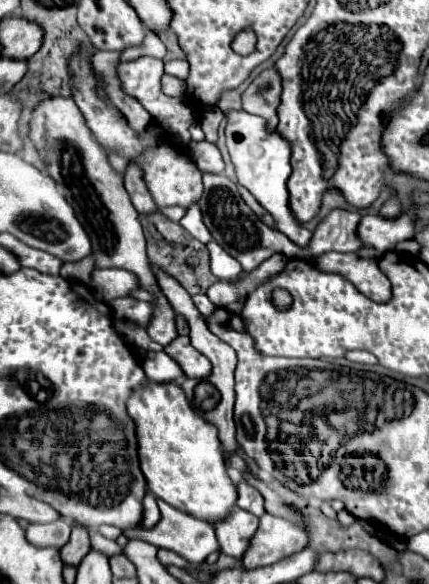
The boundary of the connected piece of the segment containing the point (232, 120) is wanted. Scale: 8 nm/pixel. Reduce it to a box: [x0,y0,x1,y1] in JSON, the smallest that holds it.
[225,110,312,247]

